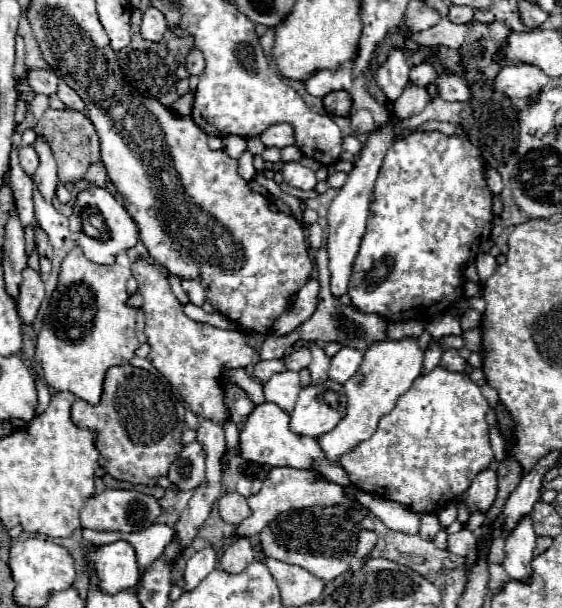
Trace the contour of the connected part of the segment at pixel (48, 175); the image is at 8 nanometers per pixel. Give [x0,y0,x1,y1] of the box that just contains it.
[32,134,58,202]

